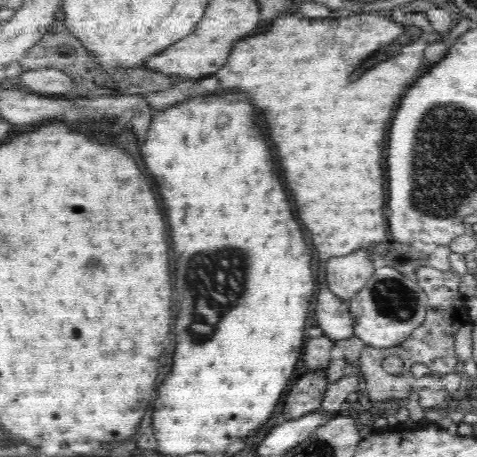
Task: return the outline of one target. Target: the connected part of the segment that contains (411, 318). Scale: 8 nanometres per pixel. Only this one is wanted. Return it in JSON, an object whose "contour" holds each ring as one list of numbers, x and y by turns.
{"contour":[[358,249,350,255,334,257,326,263,326,279,330,291,348,304,354,320,354,336,366,346,386,351,400,346,426,319,429,299,419,286,416,275,408,277,385,266,376,269,366,251]]}

